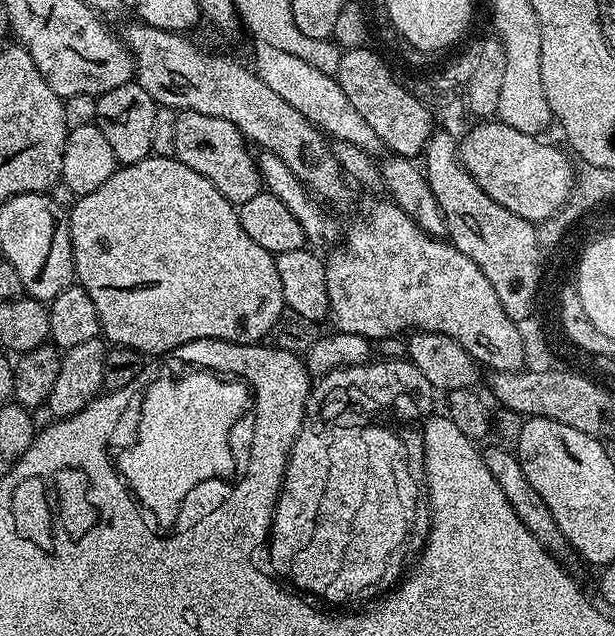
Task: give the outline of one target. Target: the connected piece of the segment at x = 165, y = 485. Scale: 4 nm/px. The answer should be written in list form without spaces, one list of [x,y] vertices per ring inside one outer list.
[[[197,370],[194,374],[185,374],[181,382],[176,382],[173,378],[157,378],[145,390],[145,399],[141,402],[141,415],[137,418],[137,439],[122,452],[117,458],[117,470],[125,477],[127,485],[133,489],[135,497],[141,501],[141,506],[164,528],[171,528],[177,519],[179,508],[183,504],[183,496],[195,488],[195,484],[203,484],[212,478],[224,478],[226,480],[234,477],[233,469],[236,468],[237,462],[233,459],[233,446],[229,443],[229,437],[233,434],[233,425],[240,420],[245,414],[245,409],[249,406],[249,390],[241,382],[228,382],[225,378],[216,378],[213,374],[208,374],[205,370]]]

